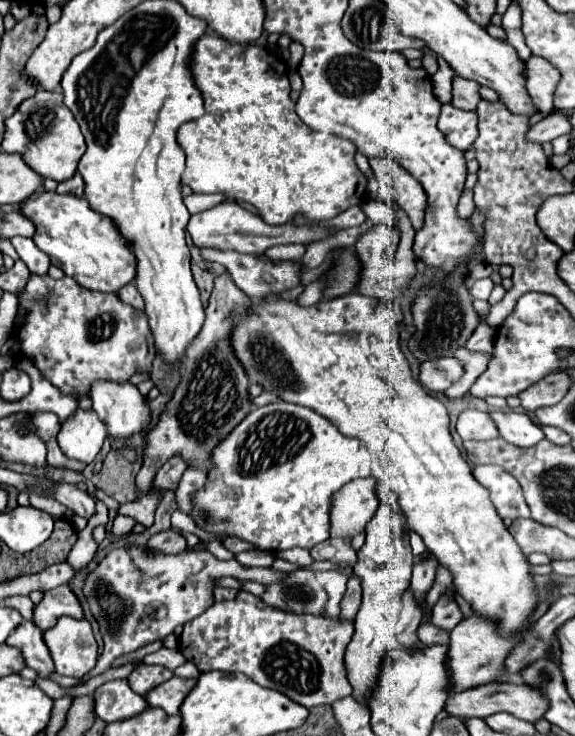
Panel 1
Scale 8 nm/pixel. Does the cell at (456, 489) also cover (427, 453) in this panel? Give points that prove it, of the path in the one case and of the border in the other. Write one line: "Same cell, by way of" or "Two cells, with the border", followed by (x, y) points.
Same cell, by way of (455, 493)

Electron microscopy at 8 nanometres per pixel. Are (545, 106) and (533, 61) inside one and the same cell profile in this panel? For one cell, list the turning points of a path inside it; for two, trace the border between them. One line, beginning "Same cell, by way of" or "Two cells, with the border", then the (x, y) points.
Same cell, by way of (544, 84)

